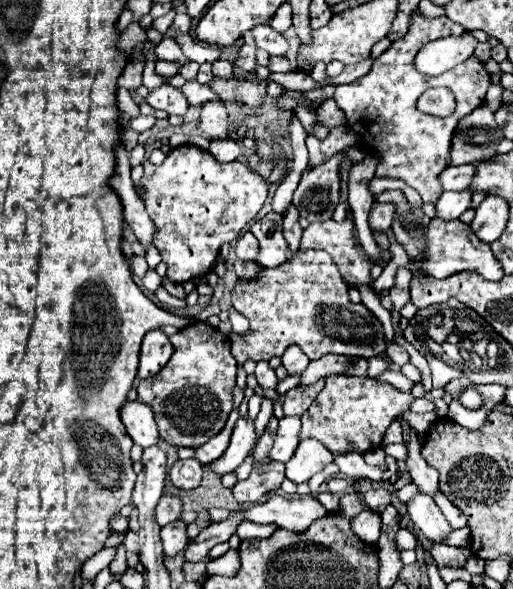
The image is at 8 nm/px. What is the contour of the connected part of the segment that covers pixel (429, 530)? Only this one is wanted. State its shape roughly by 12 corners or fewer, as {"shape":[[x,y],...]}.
{"shape":[[420,493],[408,501],[416,529],[432,543],[454,531],[434,499]]}

